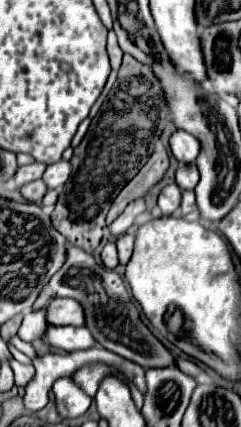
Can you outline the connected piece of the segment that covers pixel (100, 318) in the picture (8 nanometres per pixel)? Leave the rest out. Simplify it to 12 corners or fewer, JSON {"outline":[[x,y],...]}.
{"outline":[[79,247],[49,281],[103,349],[143,369],[177,357],[113,269]]}

